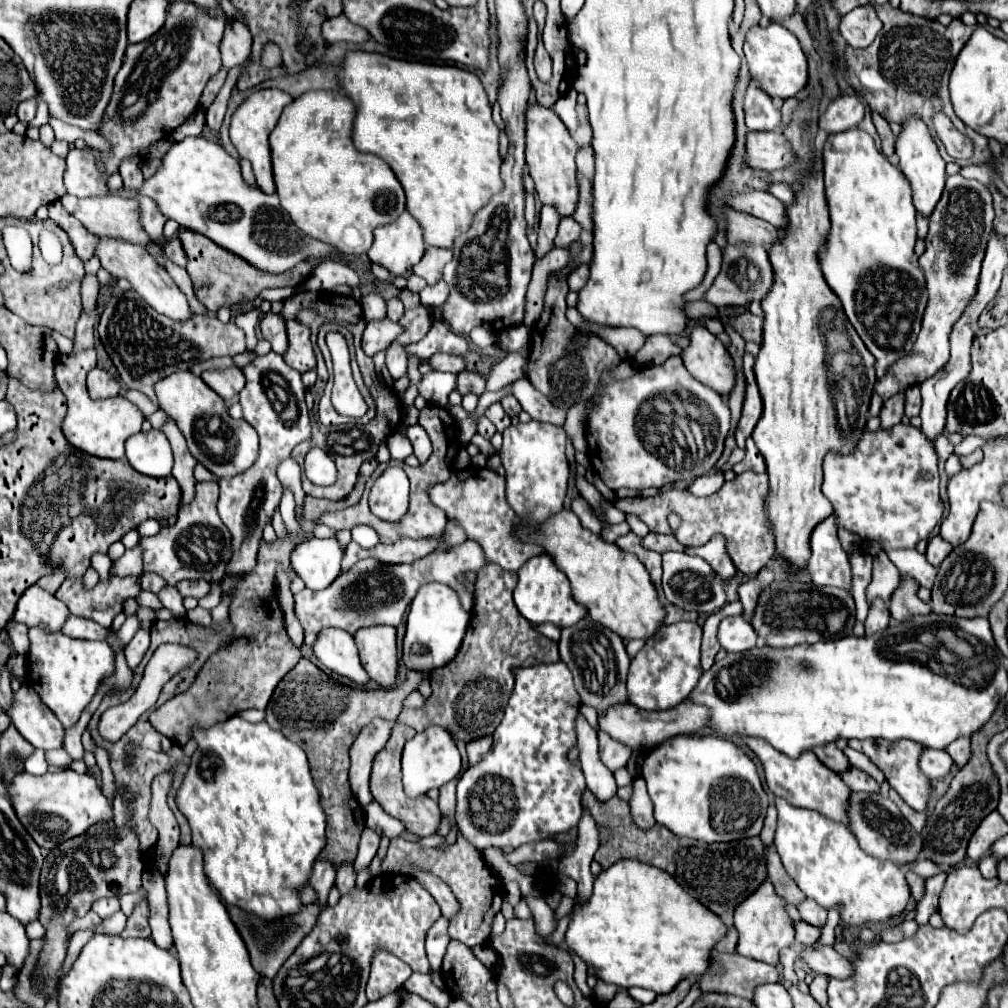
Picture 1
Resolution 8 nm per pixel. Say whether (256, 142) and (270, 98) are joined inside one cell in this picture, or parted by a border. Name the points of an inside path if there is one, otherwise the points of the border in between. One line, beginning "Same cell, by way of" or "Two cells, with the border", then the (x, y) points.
Same cell, by way of (259, 120)

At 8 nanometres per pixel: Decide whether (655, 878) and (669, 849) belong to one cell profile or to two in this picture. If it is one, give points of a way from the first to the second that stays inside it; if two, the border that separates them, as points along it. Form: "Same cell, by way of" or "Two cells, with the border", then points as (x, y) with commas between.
Two cells, with the border (603, 870), (624, 859), (635, 859), (642, 863), (653, 865), (669, 873), (686, 893), (700, 901), (707, 910), (715, 913), (723, 921)

